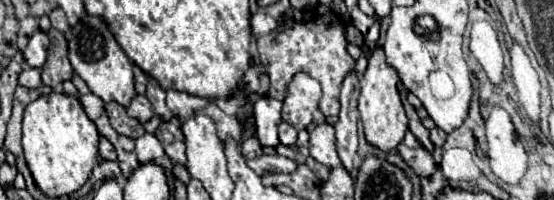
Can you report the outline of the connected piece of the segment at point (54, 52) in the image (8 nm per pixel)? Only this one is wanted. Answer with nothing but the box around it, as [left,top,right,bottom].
[42,28,74,88]

